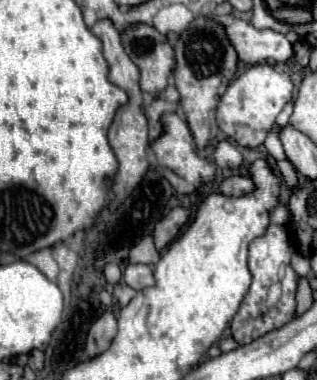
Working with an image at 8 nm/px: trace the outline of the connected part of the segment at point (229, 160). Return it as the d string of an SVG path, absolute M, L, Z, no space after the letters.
M220 141L214 149L214 161L222 169L238 169L242 163L242 155L240 155L238 147L232 145L230 141Z

